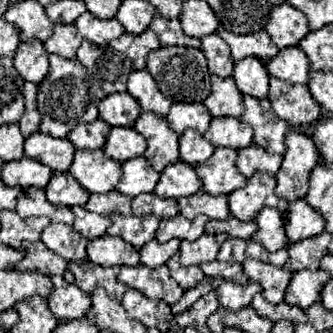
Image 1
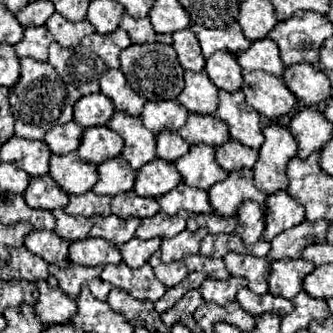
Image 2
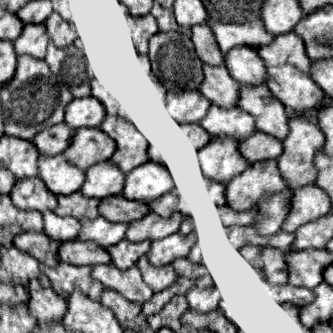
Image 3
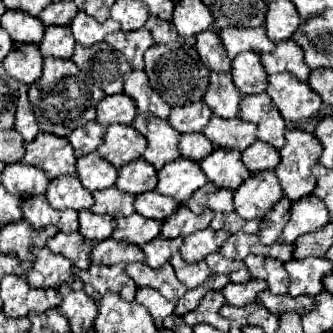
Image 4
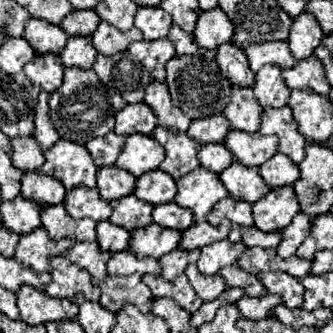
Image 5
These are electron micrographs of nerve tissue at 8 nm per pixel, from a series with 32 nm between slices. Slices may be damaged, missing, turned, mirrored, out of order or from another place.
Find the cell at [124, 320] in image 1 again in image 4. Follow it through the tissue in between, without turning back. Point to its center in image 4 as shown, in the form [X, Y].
[122, 322]

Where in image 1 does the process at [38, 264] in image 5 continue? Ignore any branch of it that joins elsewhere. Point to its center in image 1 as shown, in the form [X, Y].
[15, 230]

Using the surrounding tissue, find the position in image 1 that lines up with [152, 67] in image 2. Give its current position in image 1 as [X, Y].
[179, 71]

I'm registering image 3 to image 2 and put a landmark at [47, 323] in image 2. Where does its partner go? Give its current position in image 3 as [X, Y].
[38, 318]

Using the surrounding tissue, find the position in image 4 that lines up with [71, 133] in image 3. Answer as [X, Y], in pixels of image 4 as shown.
[104, 129]

